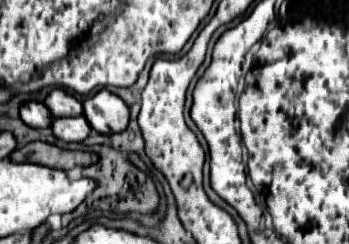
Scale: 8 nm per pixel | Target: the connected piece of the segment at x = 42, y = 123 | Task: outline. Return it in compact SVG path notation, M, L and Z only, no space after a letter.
M25 102L21 106L21 120L31 128L47 128L51 124L51 112L41 102Z

